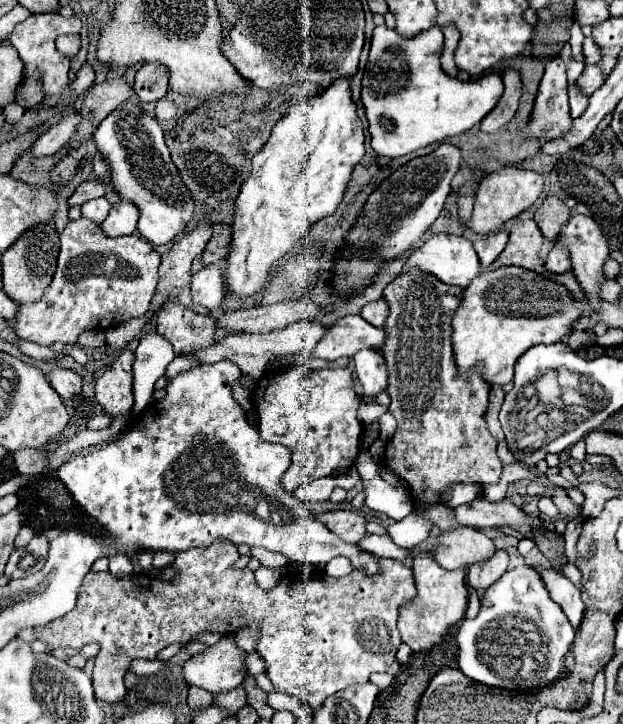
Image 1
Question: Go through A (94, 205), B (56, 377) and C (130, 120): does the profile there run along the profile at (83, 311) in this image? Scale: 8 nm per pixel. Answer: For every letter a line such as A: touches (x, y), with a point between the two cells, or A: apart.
A: touches (90, 219)
B: apart
C: touches (145, 239)

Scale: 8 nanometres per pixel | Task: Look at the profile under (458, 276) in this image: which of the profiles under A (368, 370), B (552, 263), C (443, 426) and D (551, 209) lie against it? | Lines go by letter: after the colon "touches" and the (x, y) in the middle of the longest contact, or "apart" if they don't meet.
A: apart
B: apart
C: touches (434, 276)
D: apart

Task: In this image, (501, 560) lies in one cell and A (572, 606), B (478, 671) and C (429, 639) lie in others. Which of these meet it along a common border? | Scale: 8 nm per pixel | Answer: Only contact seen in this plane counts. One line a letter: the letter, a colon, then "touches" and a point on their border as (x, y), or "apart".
A: apart
B: touches (493, 584)
C: touches (466, 579)

